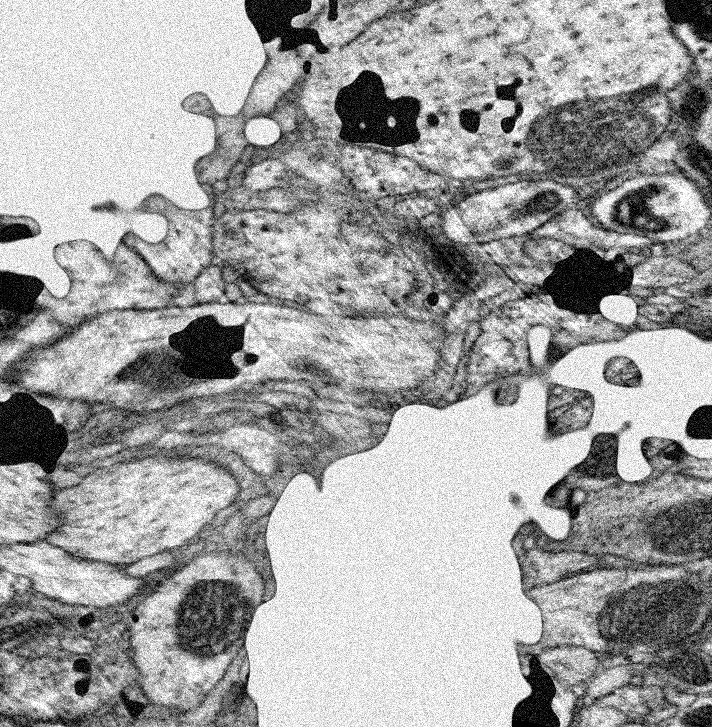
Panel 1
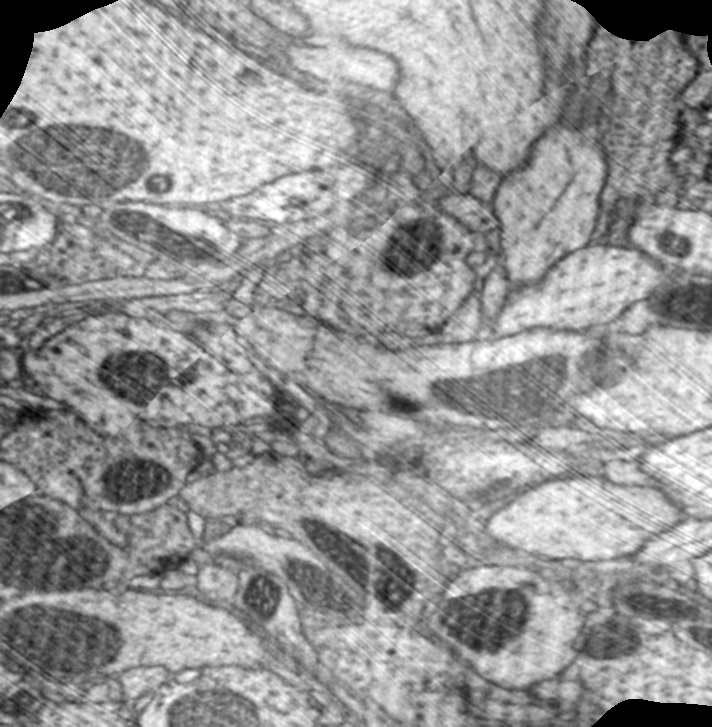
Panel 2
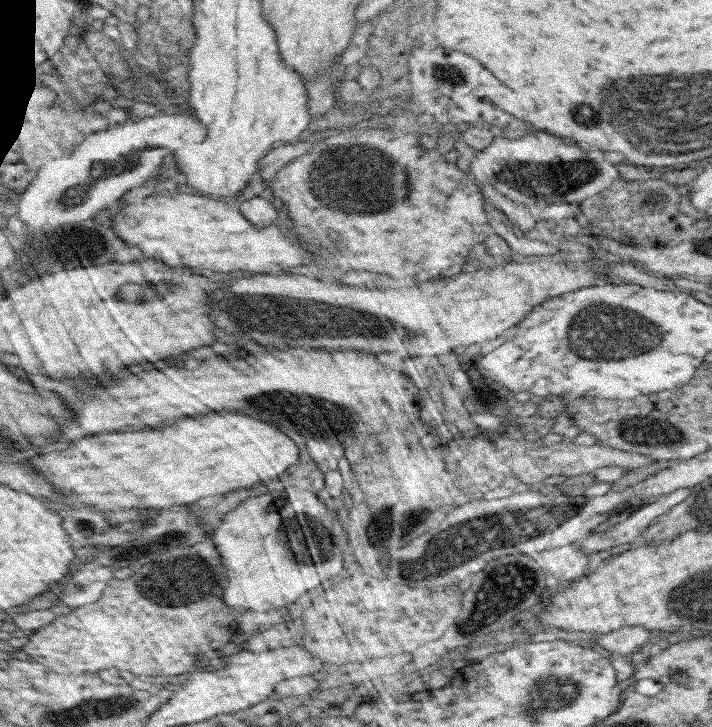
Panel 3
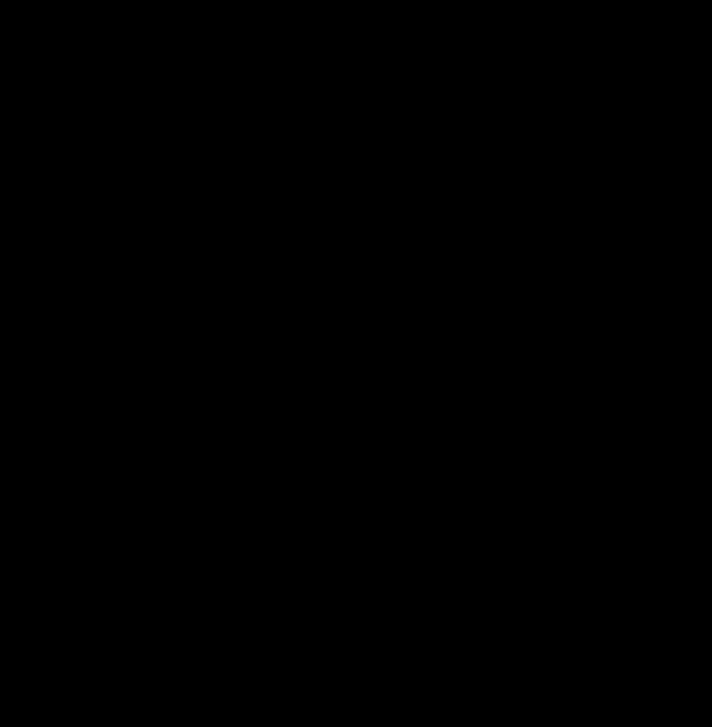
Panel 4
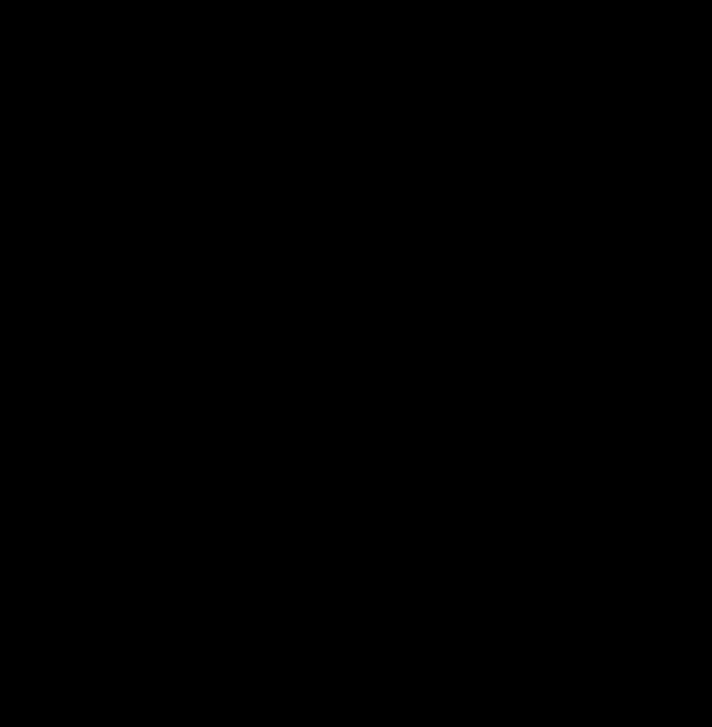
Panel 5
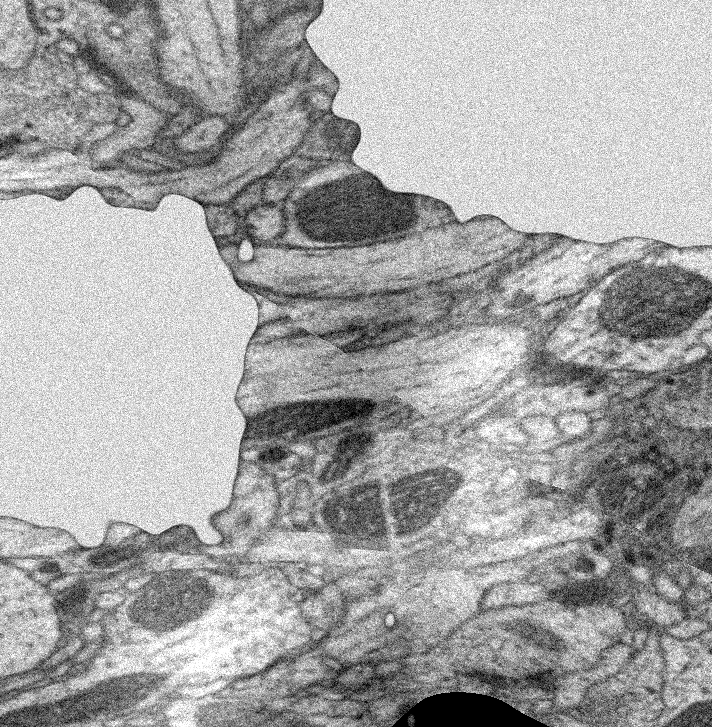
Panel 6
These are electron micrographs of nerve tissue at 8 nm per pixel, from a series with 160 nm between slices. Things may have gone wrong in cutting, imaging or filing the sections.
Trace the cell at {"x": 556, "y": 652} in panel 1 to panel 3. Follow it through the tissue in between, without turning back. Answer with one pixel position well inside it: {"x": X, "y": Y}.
{"x": 629, "y": 641}

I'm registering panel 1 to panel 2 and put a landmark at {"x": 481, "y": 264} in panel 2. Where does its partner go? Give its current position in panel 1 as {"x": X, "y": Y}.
{"x": 220, "y": 237}

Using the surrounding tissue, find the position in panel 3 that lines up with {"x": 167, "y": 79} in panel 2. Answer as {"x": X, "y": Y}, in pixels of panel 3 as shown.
{"x": 615, "y": 5}

